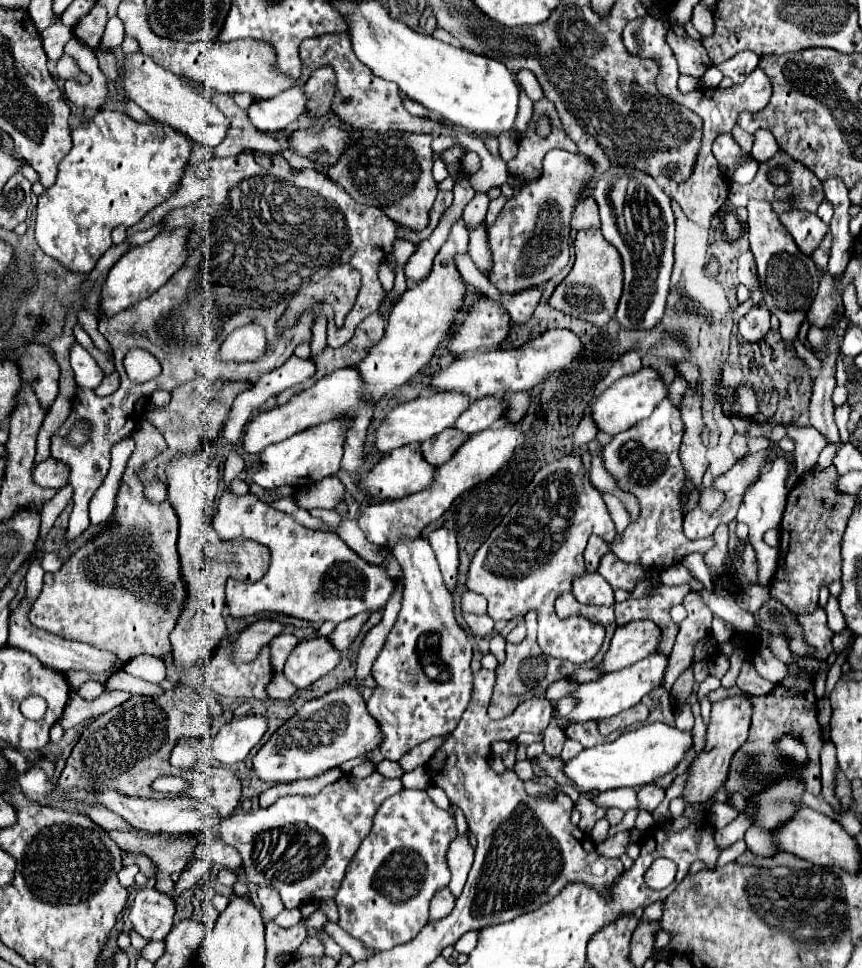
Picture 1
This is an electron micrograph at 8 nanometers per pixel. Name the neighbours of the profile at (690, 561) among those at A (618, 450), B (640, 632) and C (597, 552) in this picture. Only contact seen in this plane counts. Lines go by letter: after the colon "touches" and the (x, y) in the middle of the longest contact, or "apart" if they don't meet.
A: touches (691, 553)
B: apart
C: apart

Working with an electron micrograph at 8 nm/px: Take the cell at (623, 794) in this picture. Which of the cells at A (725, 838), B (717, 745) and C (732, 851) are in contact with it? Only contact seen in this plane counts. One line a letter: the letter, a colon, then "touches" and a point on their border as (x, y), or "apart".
A: apart
B: apart
C: apart

